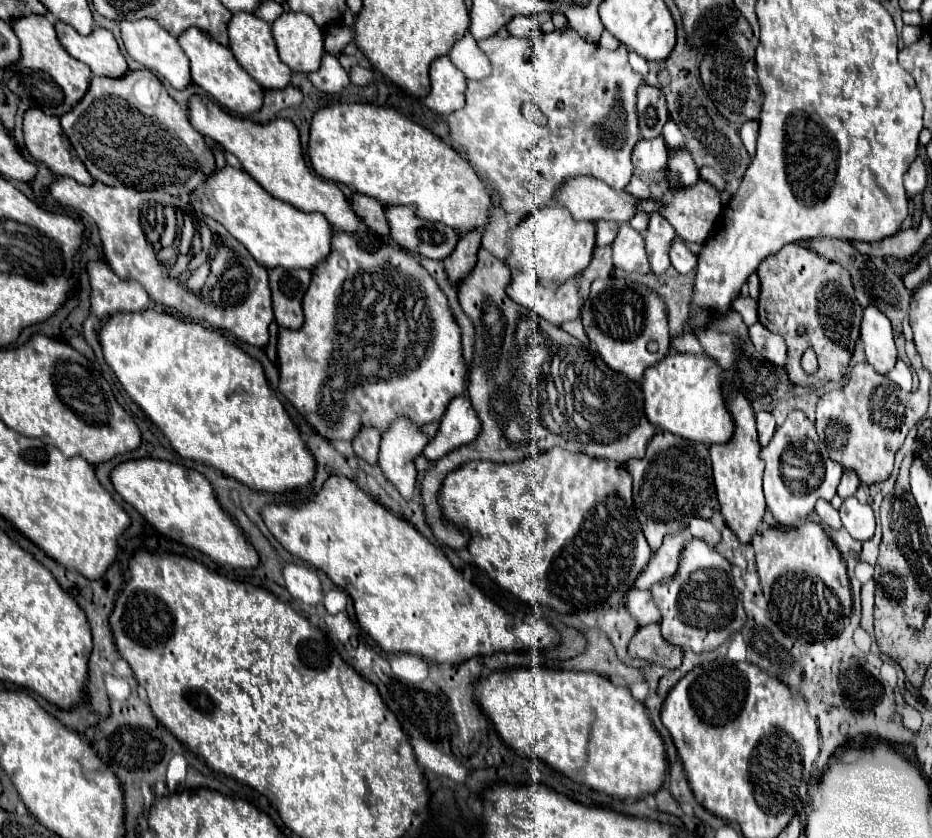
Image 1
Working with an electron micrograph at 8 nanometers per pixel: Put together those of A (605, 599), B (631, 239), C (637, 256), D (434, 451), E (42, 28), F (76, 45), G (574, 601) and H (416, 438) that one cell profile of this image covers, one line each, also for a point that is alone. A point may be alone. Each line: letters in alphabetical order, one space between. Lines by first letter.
A G
B C
D
E
F
H

